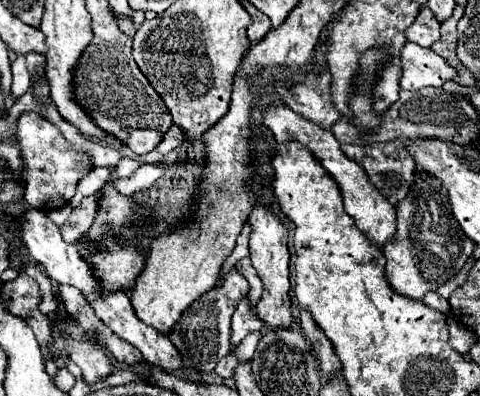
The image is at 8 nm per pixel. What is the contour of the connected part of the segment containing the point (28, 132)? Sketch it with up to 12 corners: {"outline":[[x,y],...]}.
{"outline":[[18,117],[26,203],[64,207],[92,169],[54,123]]}

